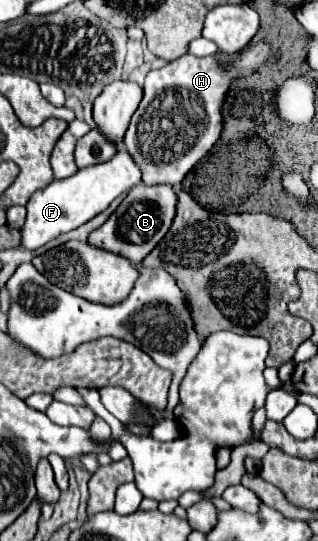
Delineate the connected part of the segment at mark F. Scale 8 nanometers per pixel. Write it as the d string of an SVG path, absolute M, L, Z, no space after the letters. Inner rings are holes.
M124 148L108 162L82 168L80 172L76 172L66 180L54 180L50 186L34 194L34 198L30 198L30 202L26 204L28 216L26 224L20 228L22 246L26 246L28 250L36 250L46 242L54 240L56 236L80 228L82 224L104 212L114 198L128 192L132 186L140 182L142 182L140 166L132 160L132 156Z

